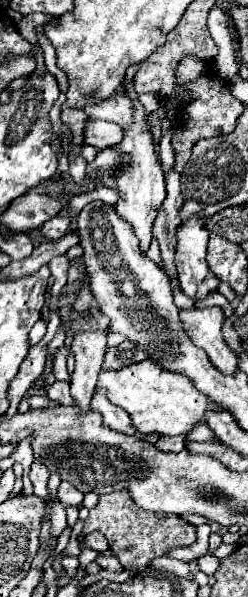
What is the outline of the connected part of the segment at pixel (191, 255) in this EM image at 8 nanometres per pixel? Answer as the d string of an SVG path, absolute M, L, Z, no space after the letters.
M190 219L180 225L178 249L176 249L176 269L180 289L196 303L214 293L220 279L210 271L206 263L206 243L208 231L204 229L206 219Z

